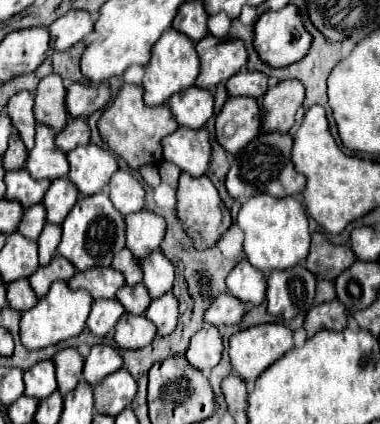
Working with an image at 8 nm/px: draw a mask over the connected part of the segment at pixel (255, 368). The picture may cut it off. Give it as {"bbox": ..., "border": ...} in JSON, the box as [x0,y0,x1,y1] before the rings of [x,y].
{"bbox":[228,323,292,385],"border":[[[266,323],[234,333],[228,353],[232,369],[252,385],[260,373],[292,347],[292,331],[284,323]]]}

